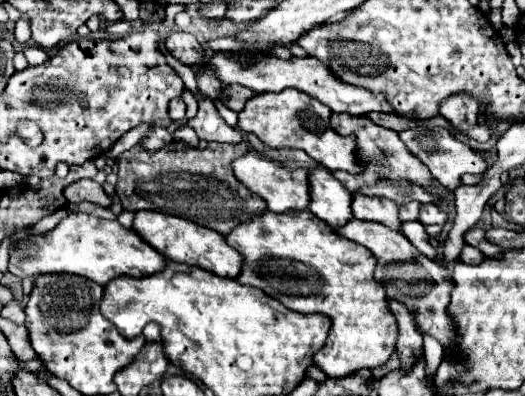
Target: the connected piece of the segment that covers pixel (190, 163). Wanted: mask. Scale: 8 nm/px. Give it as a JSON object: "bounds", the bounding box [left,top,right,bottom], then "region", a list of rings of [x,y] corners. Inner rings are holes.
{"bounds":[116,142,266,236],"region":[[[170,142],[154,154],[134,146],[116,158],[116,194],[124,204],[124,210],[156,210],[172,216],[182,216],[228,236],[240,222],[246,222],[252,216],[262,216],[266,212],[266,202],[262,202],[260,196],[236,180],[232,170],[232,162],[246,150],[246,142],[210,142],[206,150],[190,148],[184,142]]]}

